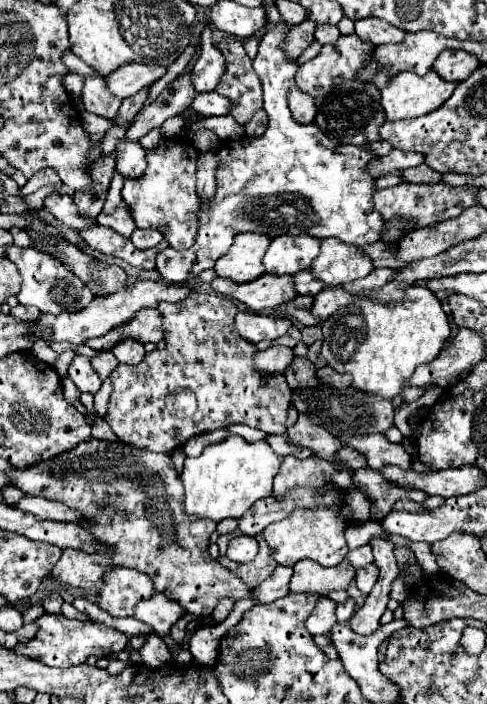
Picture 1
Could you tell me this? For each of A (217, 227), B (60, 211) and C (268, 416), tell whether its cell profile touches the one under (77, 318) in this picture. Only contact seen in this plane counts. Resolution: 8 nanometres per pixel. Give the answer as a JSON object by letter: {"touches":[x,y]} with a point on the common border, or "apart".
{"A":{"touches":[172,283]},"B":"apart","C":{"touches":[174,301]}}

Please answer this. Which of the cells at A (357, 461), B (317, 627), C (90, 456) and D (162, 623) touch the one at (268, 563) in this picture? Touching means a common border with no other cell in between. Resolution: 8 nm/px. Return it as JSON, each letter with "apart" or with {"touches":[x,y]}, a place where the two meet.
{"A":"apart","B":"apart","C":{"touches":[239,578]},"D":"apart"}

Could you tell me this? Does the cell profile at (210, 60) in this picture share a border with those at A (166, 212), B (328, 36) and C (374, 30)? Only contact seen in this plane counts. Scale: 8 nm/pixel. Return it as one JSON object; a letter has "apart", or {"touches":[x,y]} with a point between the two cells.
{"A":"apart","B":"apart","C":"apart"}

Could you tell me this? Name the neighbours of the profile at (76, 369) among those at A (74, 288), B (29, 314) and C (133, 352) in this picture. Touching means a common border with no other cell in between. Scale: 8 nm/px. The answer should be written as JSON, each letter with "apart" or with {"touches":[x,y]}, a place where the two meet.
{"A":"apart","B":"apart","C":"apart"}

